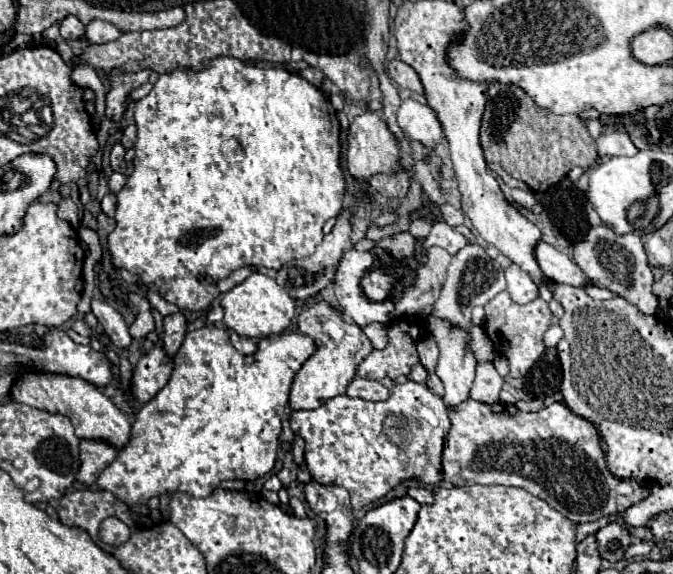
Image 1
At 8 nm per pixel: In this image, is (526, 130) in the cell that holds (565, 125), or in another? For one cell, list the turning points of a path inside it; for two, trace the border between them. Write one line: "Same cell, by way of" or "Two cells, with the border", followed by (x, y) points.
Same cell, by way of (529, 133)

